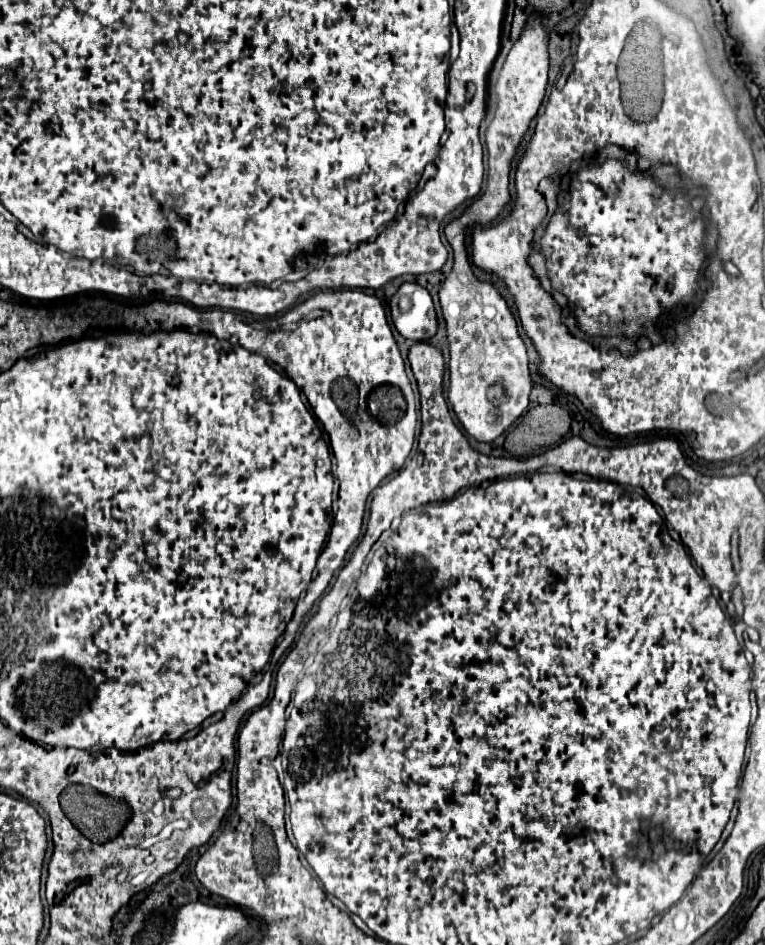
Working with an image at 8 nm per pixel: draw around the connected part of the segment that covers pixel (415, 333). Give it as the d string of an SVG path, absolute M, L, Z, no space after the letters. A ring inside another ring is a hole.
M401 284L397 294L391 298L391 318L397 332L403 338L415 342L427 342L437 332L437 314L433 308L433 300L429 292L419 284ZM401 296L411 300L411 308L407 312L399 310Z

